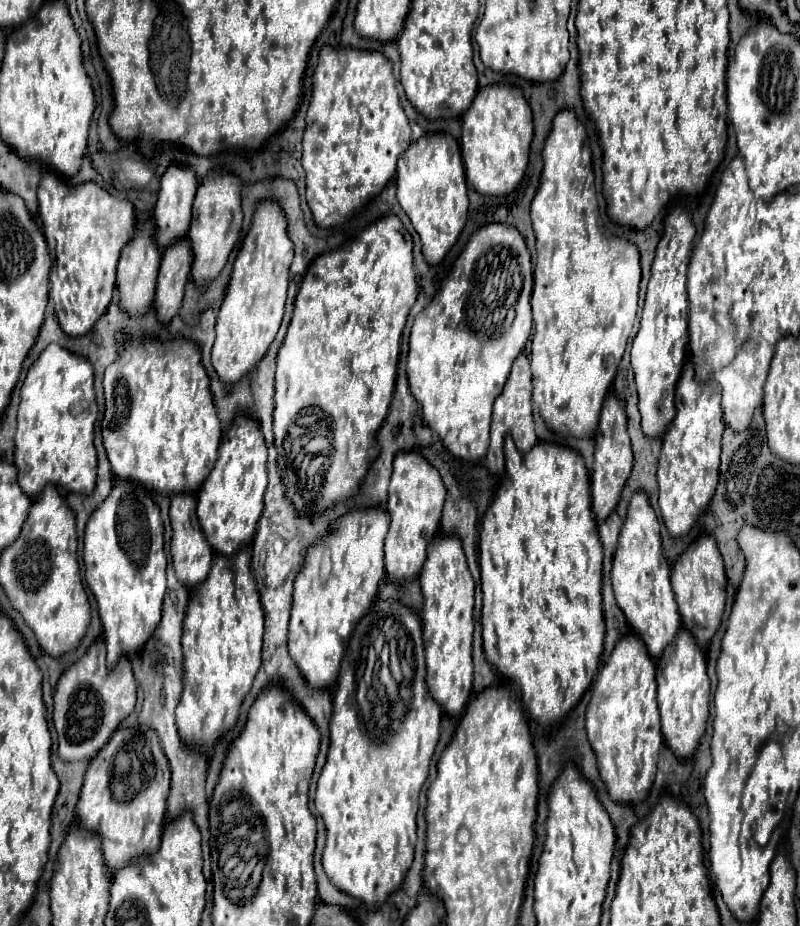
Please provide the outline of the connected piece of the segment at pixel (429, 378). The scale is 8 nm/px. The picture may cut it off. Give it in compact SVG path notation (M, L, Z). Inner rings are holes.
M488 223L470 235L450 275L412 325L406 363L410 393L422 409L424 425L438 433L444 447L458 459L480 461L486 455L492 403L500 395L510 367L522 353L532 329L530 293L532 265L522 235L512 225Z

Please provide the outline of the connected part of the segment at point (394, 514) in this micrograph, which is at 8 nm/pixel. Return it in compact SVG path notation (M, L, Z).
M398 451L394 457L394 471L386 505L390 515L390 531L384 543L384 567L392 581L402 583L418 577L426 559L426 545L438 533L444 499L446 487L436 467L432 467L426 457L416 451Z

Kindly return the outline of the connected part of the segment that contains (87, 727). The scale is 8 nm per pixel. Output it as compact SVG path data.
M94 641L88 651L74 663L70 665L58 679L56 691L54 691L54 727L58 735L58 755L64 761L80 761L80 759L92 759L104 743L108 743L110 735L116 731L122 719L126 719L136 705L136 683L132 675L130 661L126 657L120 657L118 661L118 671L108 669L106 665L106 645L104 641Z

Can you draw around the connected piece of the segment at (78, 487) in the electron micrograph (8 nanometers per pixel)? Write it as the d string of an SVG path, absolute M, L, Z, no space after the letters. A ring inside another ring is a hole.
M52 343L28 369L20 399L14 463L22 491L38 497L52 483L72 493L90 495L96 483L96 449L92 441L98 417L92 365Z

